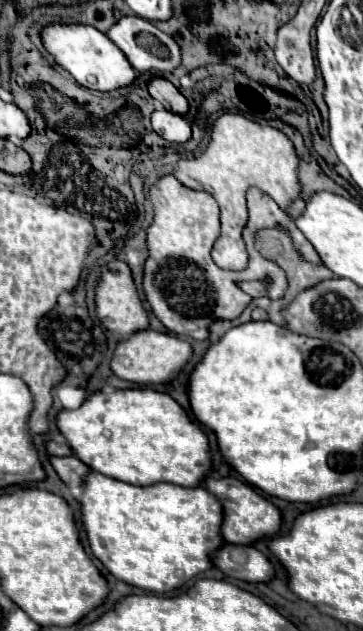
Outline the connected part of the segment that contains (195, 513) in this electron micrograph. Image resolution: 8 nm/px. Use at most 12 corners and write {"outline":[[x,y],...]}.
{"outline":[[90,473],[92,553],[168,593],[214,567],[222,505],[204,487]]}

